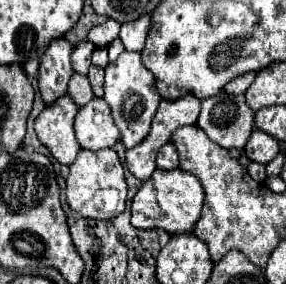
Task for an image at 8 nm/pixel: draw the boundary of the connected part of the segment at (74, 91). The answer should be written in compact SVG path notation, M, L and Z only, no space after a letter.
M74 73L68 83L68 95L74 99L76 105L86 105L94 97L90 83L88 83L88 77Z

